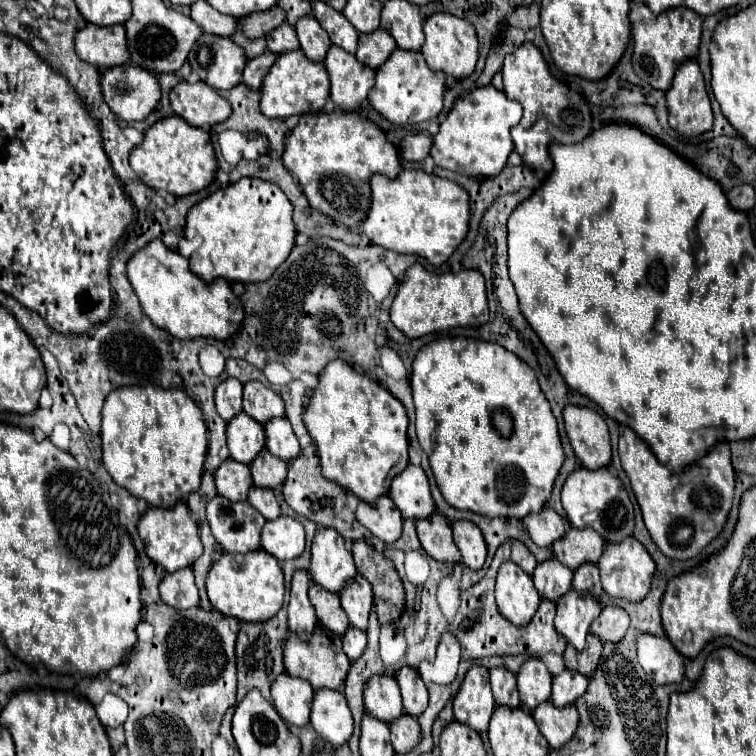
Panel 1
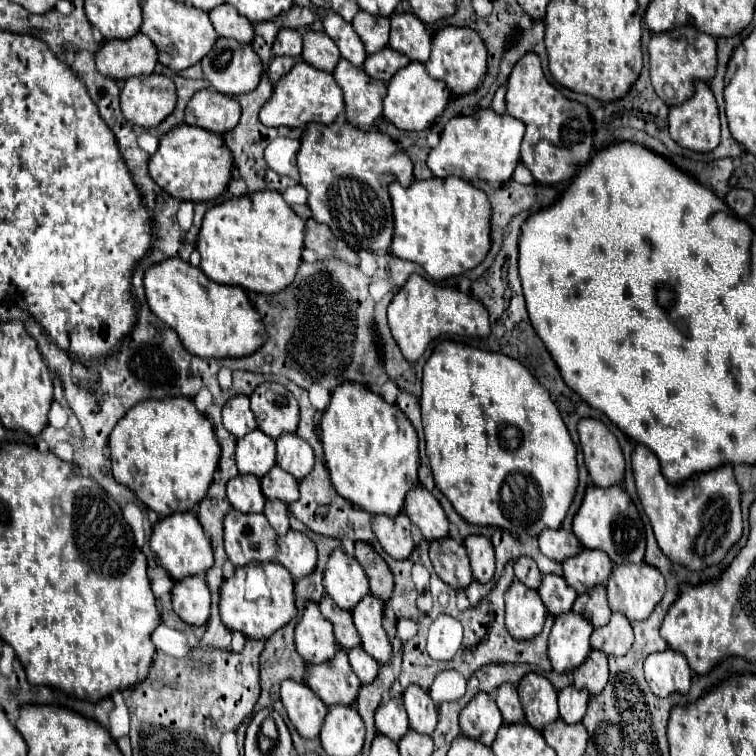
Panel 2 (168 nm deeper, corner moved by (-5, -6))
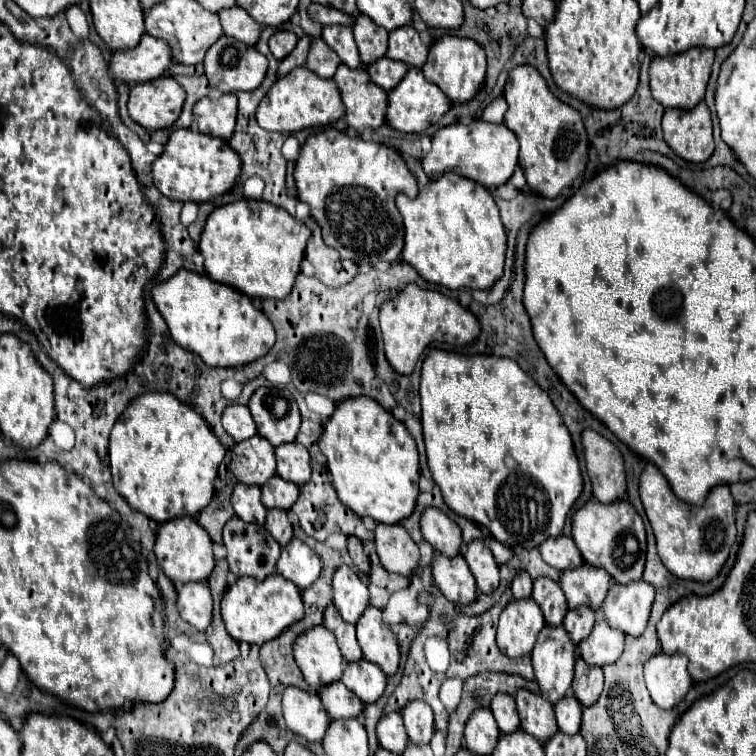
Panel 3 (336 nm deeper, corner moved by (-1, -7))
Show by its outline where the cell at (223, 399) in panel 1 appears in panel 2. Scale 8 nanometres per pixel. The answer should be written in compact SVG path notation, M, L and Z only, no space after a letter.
M245 394L229 398L229 402L223 406L223 426L237 438L243 438L247 432L257 428L249 408L249 398Z

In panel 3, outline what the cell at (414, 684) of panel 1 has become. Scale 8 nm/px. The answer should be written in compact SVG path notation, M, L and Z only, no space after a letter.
M411 701L407 707L401 711L407 735L411 743L415 745L427 745L433 737L435 725L433 725L433 709L427 707L423 701Z

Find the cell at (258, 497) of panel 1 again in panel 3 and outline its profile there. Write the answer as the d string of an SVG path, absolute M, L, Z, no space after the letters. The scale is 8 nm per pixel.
M267 511L267 523L265 523L267 531L275 537L275 541L279 545L287 545L293 539L293 525L289 521L289 513L287 511Z

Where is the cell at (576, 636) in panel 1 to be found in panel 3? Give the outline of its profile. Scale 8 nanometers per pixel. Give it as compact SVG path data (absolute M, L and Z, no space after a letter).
M545 625L539 633L535 649L531 651L531 663L539 689L555 705L571 691L575 645L567 639L563 627Z

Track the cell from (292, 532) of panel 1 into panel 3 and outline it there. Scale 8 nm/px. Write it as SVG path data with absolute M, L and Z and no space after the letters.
M293 539L289 545L285 545L277 561L277 573L293 581L301 591L313 585L321 573L321 567L323 563L319 555L299 539Z

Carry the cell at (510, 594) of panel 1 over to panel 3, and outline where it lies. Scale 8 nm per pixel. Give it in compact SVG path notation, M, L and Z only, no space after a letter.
M533 599L511 601L499 619L497 645L507 657L529 655L543 627L545 619Z

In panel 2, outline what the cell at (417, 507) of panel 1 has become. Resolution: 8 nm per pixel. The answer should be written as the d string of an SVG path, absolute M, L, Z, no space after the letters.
M417 486L405 496L403 512L429 542L445 538L449 534L449 522L443 508L425 486Z

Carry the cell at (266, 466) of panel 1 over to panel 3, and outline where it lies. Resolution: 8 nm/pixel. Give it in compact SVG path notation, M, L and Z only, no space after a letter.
M279 475L271 477L267 485L261 487L261 501L267 509L283 509L289 511L289 507L295 503L295 499L299 497L299 487L295 483L289 483L285 479L281 479Z

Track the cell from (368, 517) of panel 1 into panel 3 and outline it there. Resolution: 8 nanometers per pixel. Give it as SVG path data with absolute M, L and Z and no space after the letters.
M383 525L375 529L375 549L381 565L389 573L413 577L419 569L419 547L409 537L403 525Z

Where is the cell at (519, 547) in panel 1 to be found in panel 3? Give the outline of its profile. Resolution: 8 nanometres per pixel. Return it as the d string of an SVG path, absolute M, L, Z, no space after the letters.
M519 571L519 575L515 575L511 583L513 599L529 599L531 589L533 589L533 579L529 575L523 575L523 571Z

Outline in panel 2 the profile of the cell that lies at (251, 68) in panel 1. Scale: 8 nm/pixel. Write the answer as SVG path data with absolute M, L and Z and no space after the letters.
M277 56L277 58L273 58L271 64L269 64L269 68L267 68L269 82L275 84L283 74L287 74L293 68L293 64L295 64L295 58L291 58L291 56L283 56L283 58Z

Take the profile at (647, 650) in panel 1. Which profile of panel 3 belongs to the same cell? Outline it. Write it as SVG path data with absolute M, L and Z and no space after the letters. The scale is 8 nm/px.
M657 653L645 663L645 683L651 699L659 707L671 709L679 705L693 685L687 673L687 657Z

